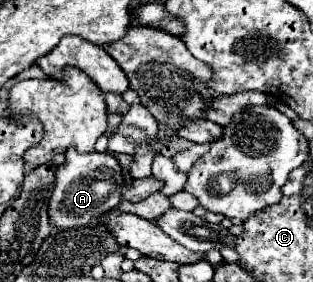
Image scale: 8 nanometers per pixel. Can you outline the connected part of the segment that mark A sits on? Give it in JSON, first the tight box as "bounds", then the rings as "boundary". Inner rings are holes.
{"bounds":[48,149,122,229],"boundary":[[[68,149],[64,165],[56,169],[54,189],[48,205],[50,223],[56,229],[70,229],[70,227],[84,227],[96,221],[98,217],[116,209],[122,201],[122,169],[118,161],[108,153],[76,153],[76,149]]]}

